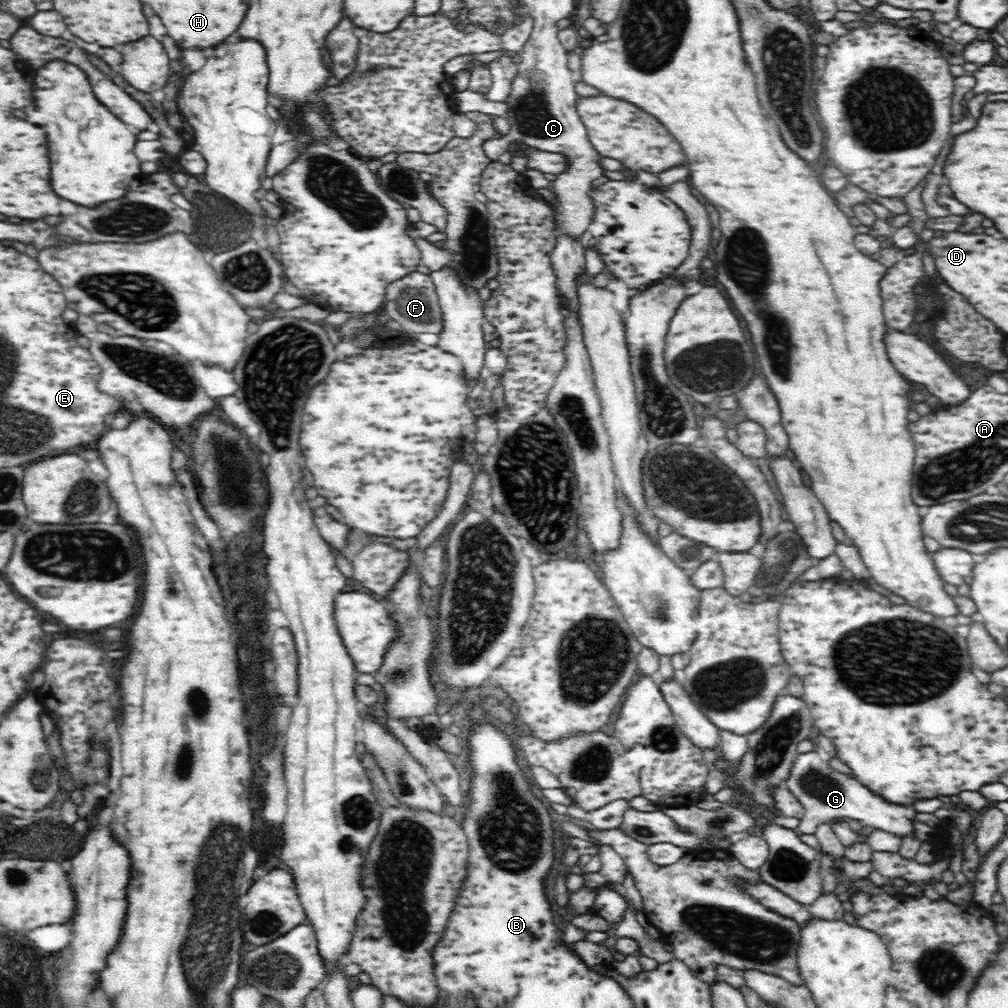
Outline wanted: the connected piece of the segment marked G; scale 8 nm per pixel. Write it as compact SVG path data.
M808 751L797 756L790 776L784 786L798 799L805 809L805 817L798 824L795 832L798 836L814 835L819 825L837 820L856 820L864 826L877 828L882 832L908 838L915 834L914 820L916 810L910 806L892 806L890 802L870 790L866 790L854 777L833 769L829 761L824 761L816 751Z

